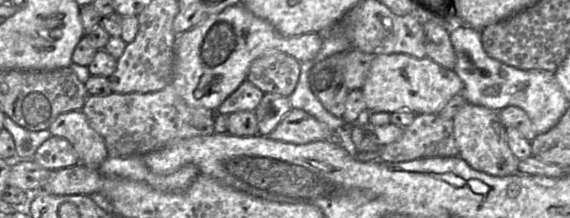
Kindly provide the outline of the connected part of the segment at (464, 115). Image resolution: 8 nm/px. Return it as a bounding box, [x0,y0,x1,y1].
[452,103,519,176]

